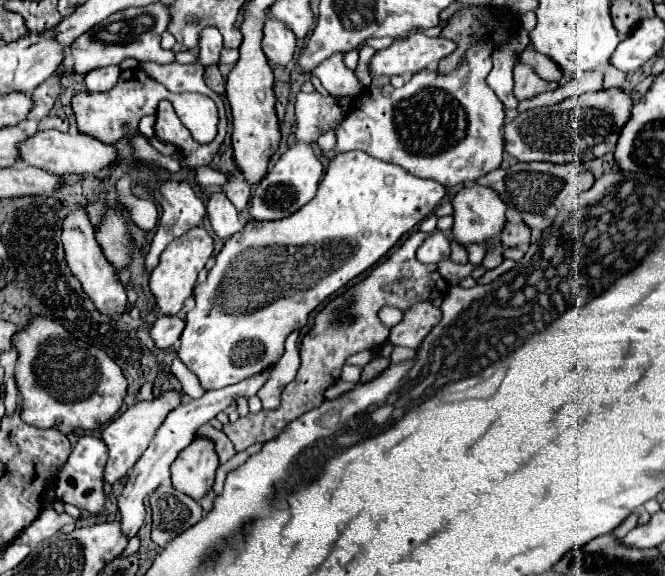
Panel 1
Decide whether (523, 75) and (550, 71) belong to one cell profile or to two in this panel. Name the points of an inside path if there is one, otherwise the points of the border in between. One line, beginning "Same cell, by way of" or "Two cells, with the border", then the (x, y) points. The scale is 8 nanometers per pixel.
Two cells, with the border (519, 60), (519, 62), (533, 67), (533, 70), (541, 79), (544, 79), (545, 81), (557, 82)

